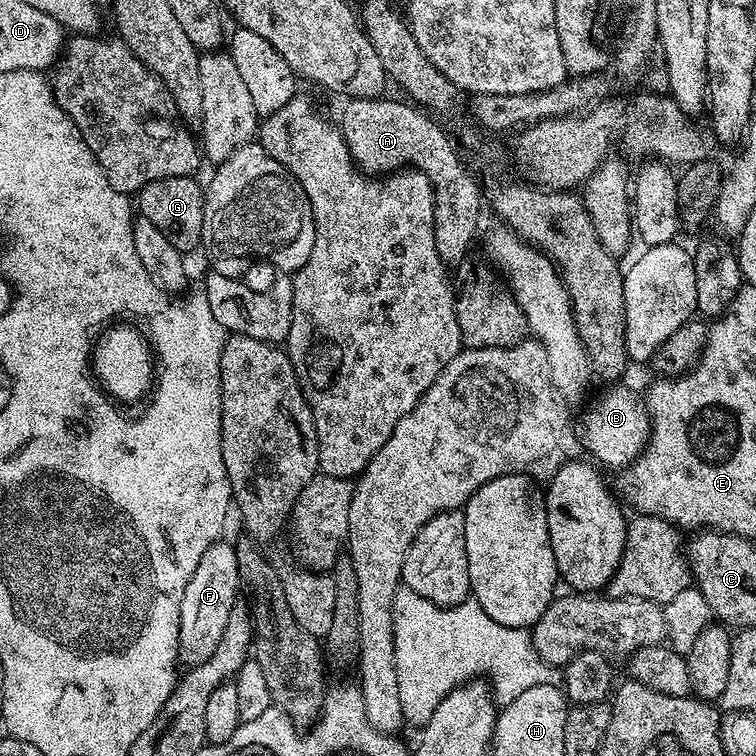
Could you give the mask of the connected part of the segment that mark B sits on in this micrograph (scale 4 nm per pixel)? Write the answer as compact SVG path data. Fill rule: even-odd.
M608 386L604 393L580 416L580 440L587 455L601 465L623 470L644 453L652 421L648 418L647 403L632 388ZM601 460L601 461L600 461ZM604 463L604 464L603 464Z

